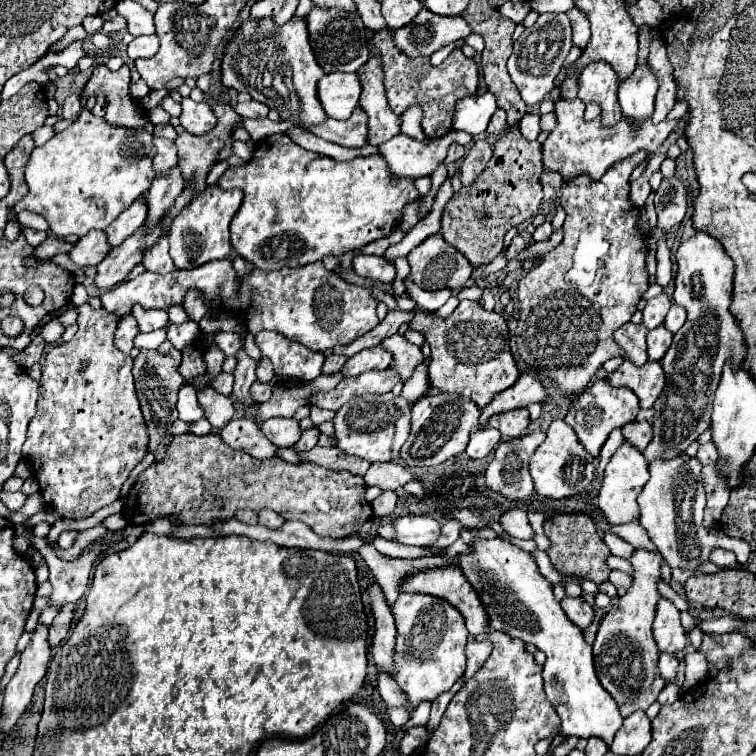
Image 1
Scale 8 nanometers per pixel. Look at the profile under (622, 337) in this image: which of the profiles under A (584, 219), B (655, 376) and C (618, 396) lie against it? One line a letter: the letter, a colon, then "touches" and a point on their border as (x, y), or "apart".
A: touches (615, 340)
B: touches (633, 362)
C: apart

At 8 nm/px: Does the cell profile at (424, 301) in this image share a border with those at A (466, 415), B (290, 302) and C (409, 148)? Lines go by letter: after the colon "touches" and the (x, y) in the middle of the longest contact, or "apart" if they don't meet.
A: apart
B: apart
C: apart

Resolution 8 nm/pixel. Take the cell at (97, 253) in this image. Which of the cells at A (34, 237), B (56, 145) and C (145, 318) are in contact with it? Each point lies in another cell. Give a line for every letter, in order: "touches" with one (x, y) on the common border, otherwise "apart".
A: apart
B: touches (92, 230)
C: apart

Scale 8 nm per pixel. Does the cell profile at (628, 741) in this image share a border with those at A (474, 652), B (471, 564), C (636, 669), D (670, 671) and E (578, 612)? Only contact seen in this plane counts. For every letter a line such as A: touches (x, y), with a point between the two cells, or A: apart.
A: apart
B: touches (617, 731)
C: touches (635, 710)
D: apart
E: apart

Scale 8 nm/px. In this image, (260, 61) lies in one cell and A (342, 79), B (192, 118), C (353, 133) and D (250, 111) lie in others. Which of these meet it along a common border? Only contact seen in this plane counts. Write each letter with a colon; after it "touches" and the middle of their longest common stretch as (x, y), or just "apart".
A: touches (319, 99)
B: apart
C: touches (317, 125)
D: touches (262, 102)

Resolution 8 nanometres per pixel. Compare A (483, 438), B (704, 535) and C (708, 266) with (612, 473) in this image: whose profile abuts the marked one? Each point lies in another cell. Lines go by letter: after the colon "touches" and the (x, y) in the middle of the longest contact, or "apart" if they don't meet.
A: apart
B: touches (641, 490)
C: touches (645, 458)

